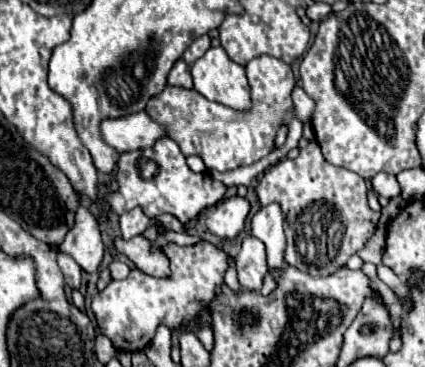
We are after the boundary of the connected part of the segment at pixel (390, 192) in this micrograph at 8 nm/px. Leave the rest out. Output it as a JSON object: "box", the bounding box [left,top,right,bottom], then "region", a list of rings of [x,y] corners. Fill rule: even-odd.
{"box":[371,172,401,198],"region":[[[379,172],[377,176],[373,176],[371,180],[373,184],[373,190],[379,194],[379,196],[385,196],[385,198],[395,198],[399,196],[401,188],[397,184],[397,178],[393,174],[385,174],[385,172]]]}

